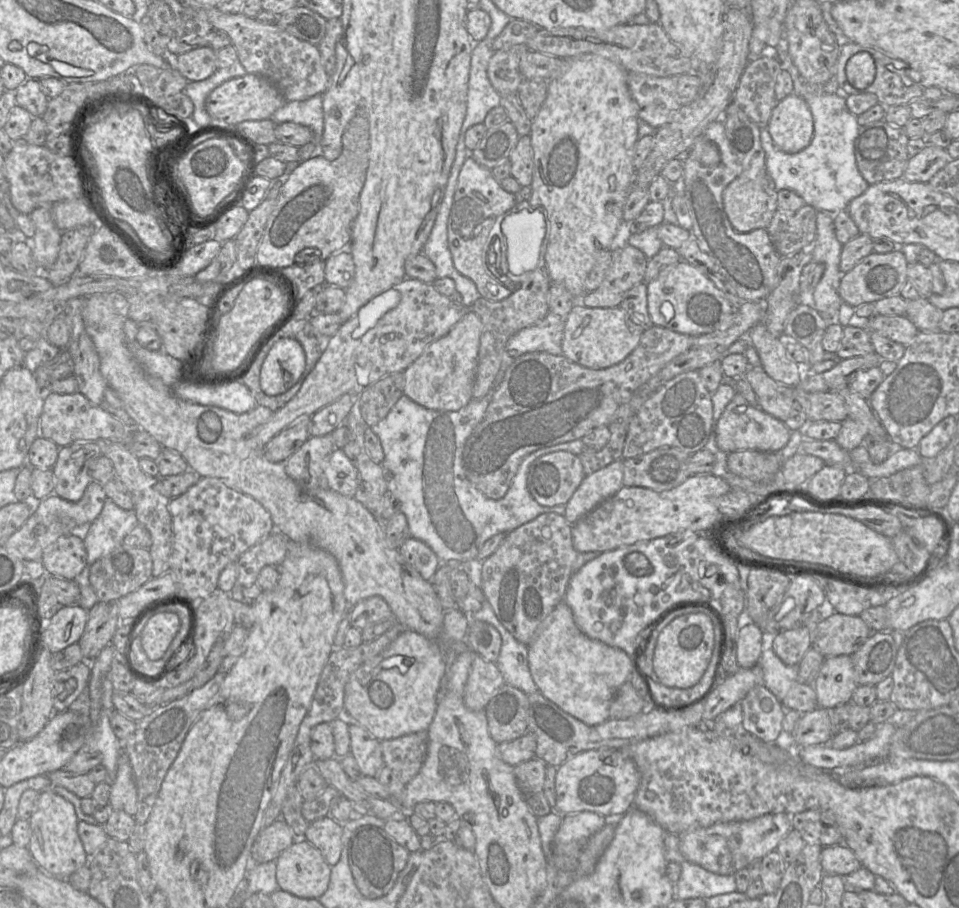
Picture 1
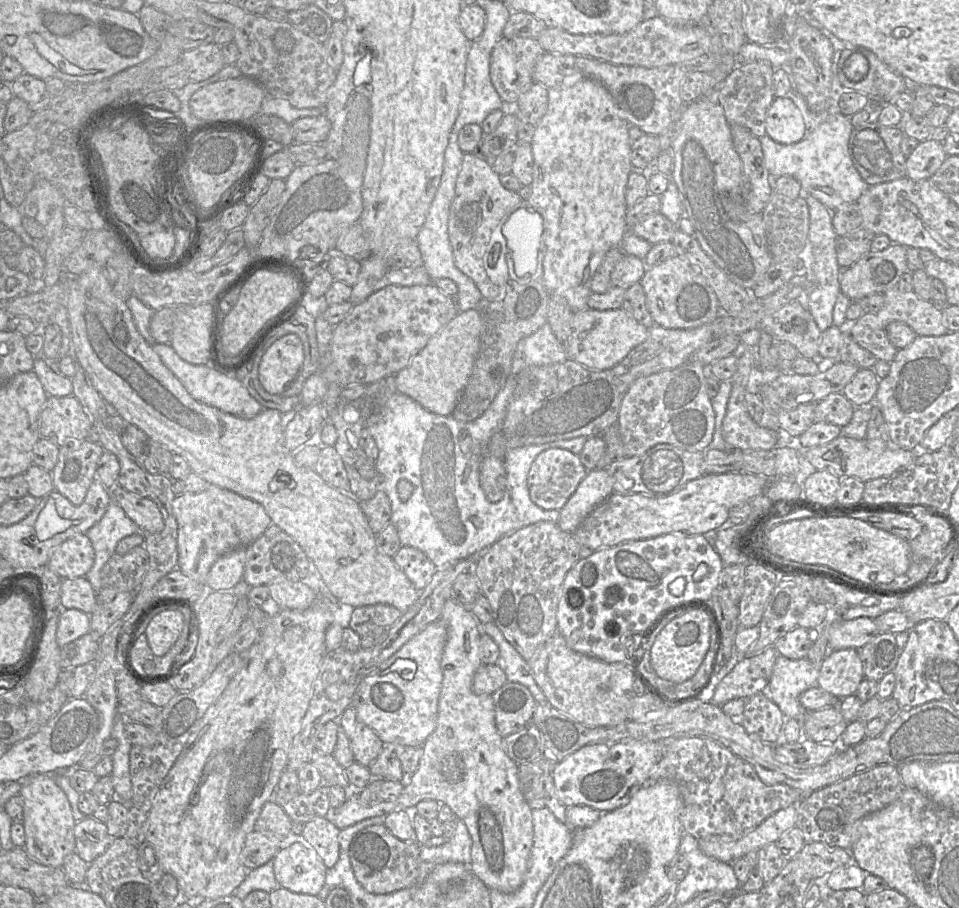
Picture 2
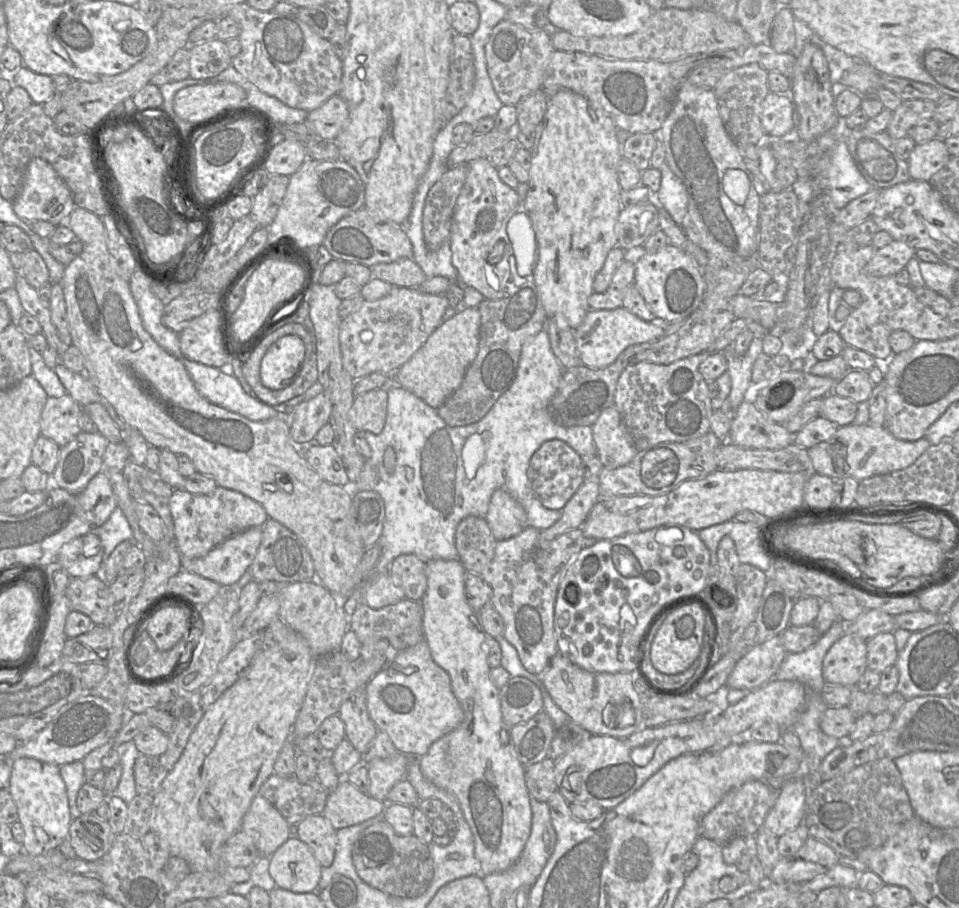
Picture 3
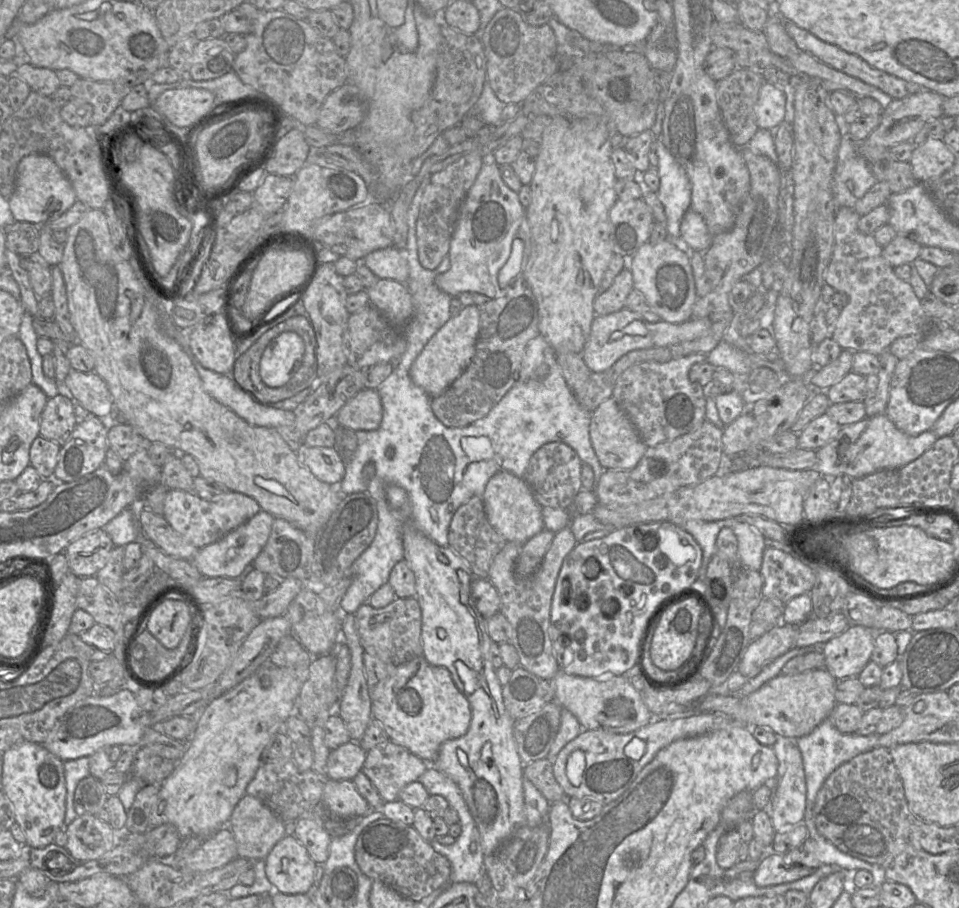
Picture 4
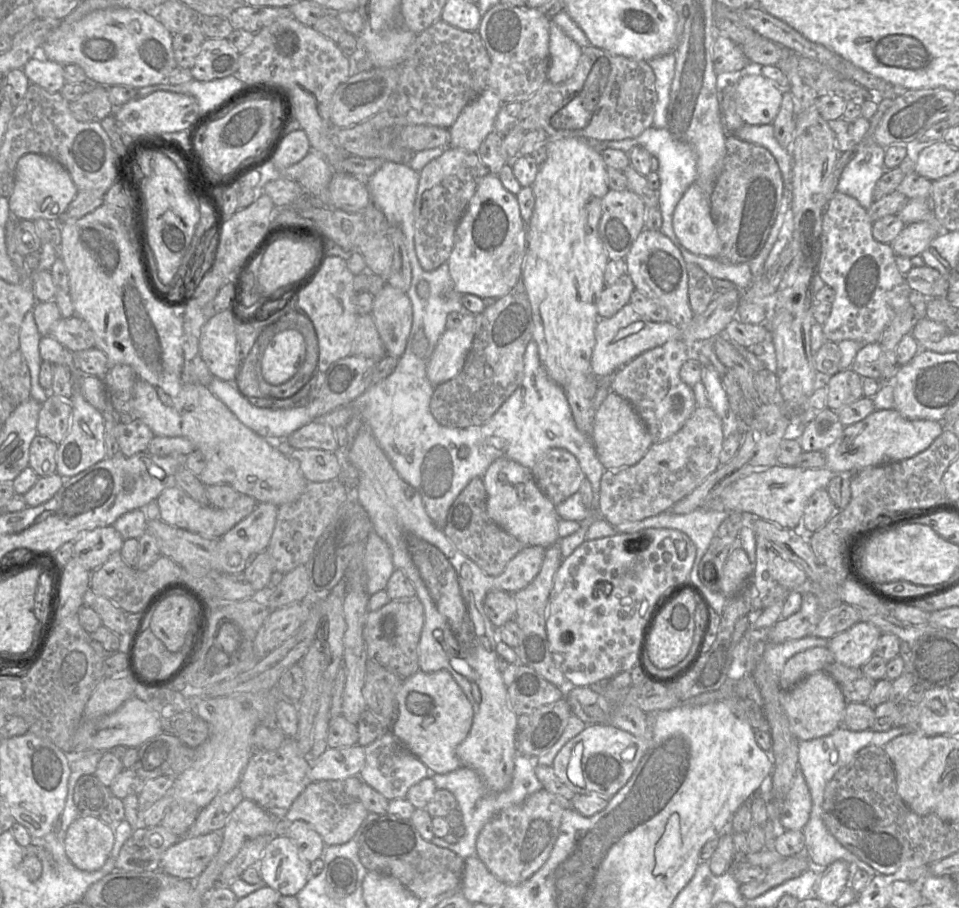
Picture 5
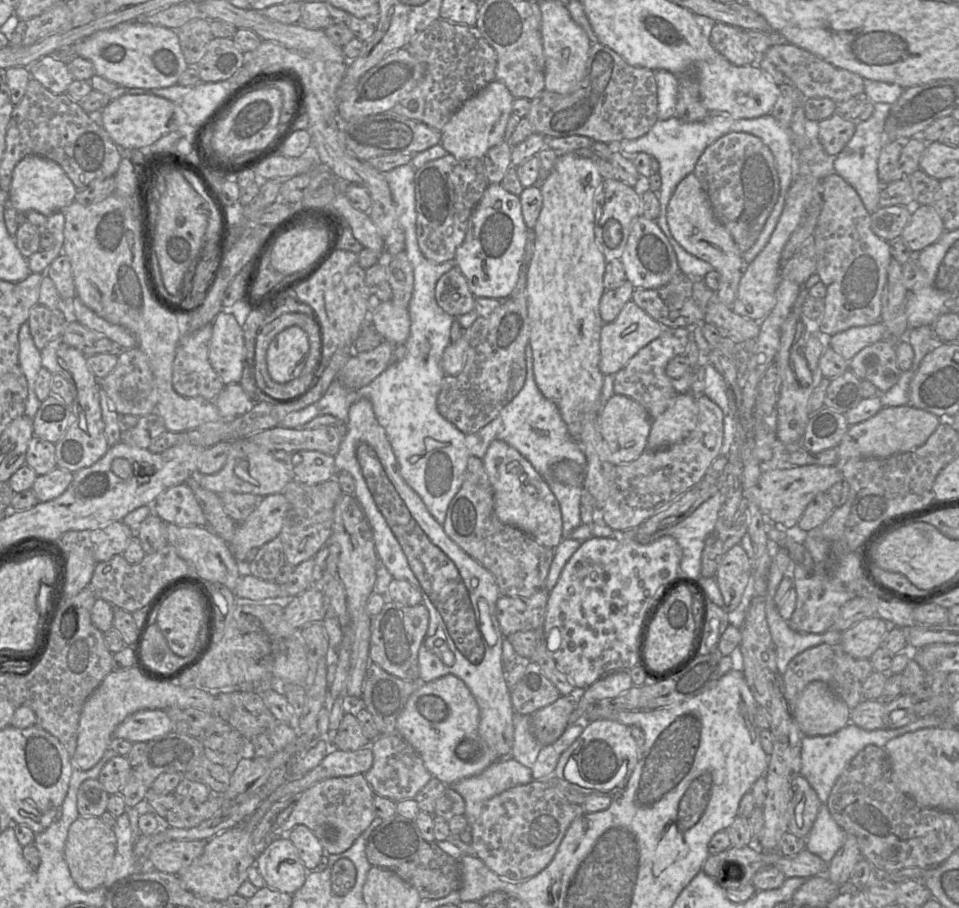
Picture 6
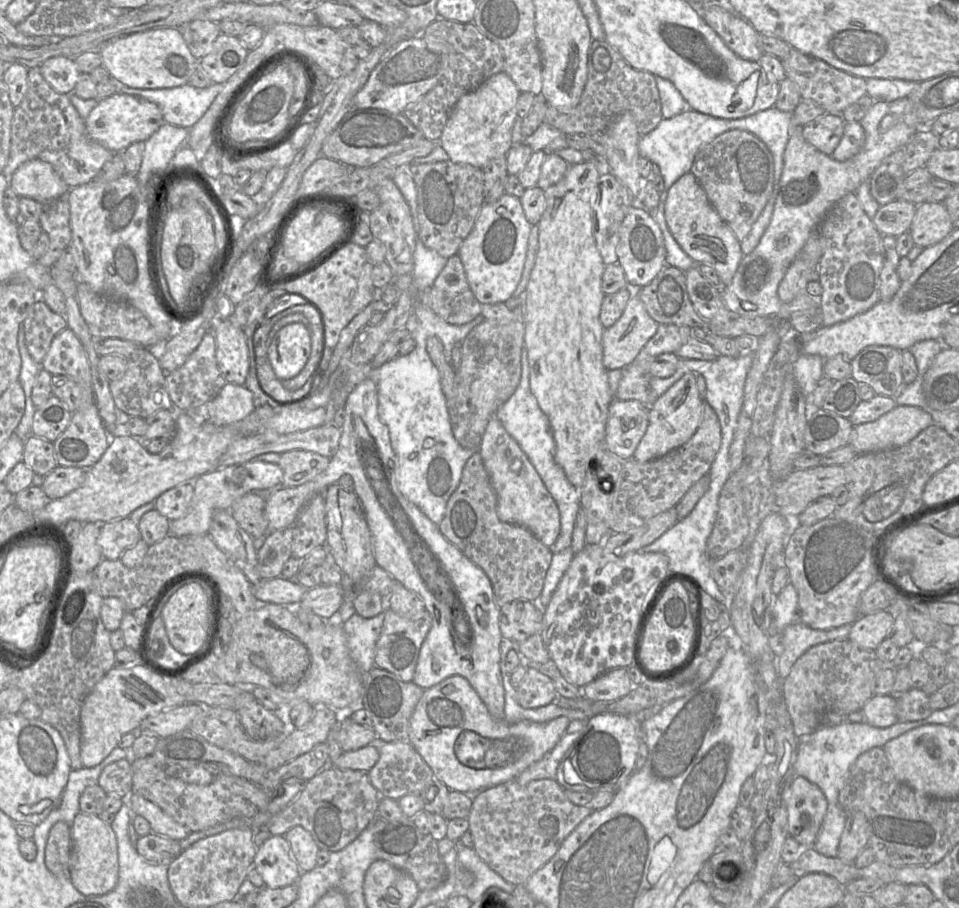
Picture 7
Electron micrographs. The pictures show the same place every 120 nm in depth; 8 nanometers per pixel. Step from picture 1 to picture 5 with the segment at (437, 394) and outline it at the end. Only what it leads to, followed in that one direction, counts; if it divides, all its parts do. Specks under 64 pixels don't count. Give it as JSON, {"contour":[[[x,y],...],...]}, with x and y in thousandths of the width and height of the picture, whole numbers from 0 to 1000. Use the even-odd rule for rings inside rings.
{"contour":[[[483,346],[479,358],[465,362],[459,371],[444,405],[453,426],[475,415],[483,406],[491,384],[495,365],[495,347]]]}

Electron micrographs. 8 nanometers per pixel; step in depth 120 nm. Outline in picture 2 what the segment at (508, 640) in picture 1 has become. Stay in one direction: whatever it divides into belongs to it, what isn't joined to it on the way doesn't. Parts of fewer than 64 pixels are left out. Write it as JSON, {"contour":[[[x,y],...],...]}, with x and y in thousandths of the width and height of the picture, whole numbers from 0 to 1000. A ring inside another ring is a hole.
{"contour":[[[516,685],[501,688],[503,697],[510,699],[520,713],[520,724],[517,731],[527,740],[530,751],[539,751],[548,756],[560,775],[570,776],[572,773],[559,752],[551,729],[528,705]]]}

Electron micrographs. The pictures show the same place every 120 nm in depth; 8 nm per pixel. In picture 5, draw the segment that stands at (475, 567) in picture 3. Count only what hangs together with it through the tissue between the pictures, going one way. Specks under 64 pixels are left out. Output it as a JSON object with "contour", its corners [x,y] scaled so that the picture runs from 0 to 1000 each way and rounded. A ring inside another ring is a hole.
{"contour":[[[503,525],[489,530],[470,556],[462,581],[465,591],[510,634],[521,633],[546,599],[515,576],[507,564],[507,540]]]}

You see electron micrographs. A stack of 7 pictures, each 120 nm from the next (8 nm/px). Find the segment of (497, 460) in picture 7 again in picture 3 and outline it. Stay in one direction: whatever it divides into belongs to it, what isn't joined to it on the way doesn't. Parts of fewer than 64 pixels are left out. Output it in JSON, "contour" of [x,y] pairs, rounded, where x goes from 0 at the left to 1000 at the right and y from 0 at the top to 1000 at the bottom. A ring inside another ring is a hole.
{"contour":[[[525,539],[513,544],[506,572],[517,596],[531,594],[552,580],[544,556]]]}

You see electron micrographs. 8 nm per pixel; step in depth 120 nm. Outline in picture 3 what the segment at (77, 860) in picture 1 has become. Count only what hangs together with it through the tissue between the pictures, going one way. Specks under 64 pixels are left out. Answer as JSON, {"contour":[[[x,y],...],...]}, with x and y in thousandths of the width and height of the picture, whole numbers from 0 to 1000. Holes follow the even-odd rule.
{"contour":[[[27,834],[19,835],[15,837],[11,841],[10,861],[9,861],[9,867],[7,870],[9,871],[14,882],[16,883],[16,887],[18,889],[18,895],[19,895],[19,904],[22,906],[25,913],[25,926],[23,928],[23,934],[26,939],[31,942],[43,942],[50,938],[53,935],[60,934],[62,931],[67,925],[72,924],[72,912],[73,912],[75,901],[73,898],[69,866],[63,854],[63,844],[47,840],[47,839],[38,837],[35,835],[27,835]]]}

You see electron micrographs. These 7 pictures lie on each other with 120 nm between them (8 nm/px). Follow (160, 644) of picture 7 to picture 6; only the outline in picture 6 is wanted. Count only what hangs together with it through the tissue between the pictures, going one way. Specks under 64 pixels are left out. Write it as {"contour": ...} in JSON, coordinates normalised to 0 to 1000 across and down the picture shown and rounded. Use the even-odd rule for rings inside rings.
{"contour":[[[165,688],[156,689],[151,696],[146,718],[147,730],[150,736],[166,743],[176,742],[190,730],[196,728],[202,720],[200,718],[194,724],[187,724],[181,720]]]}

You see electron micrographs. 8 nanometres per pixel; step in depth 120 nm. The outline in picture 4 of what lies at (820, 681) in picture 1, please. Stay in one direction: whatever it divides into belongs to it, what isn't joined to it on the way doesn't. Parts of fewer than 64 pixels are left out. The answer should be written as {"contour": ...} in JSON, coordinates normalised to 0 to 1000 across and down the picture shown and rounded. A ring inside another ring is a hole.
{"contour":[[[886,688],[879,697],[867,703],[856,711],[860,725],[859,736],[874,750],[894,746],[904,730],[908,728],[912,696],[901,689]]]}

